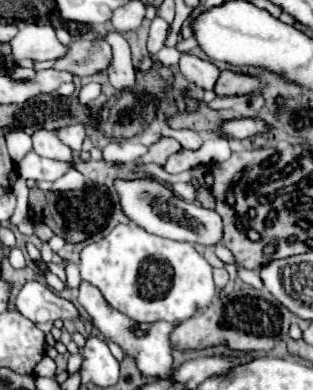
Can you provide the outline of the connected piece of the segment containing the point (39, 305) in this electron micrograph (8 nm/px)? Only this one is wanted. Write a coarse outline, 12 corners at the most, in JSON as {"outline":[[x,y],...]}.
{"outline":[[30,281],[16,309],[44,331],[46,350],[56,319],[82,319],[72,301]]}

